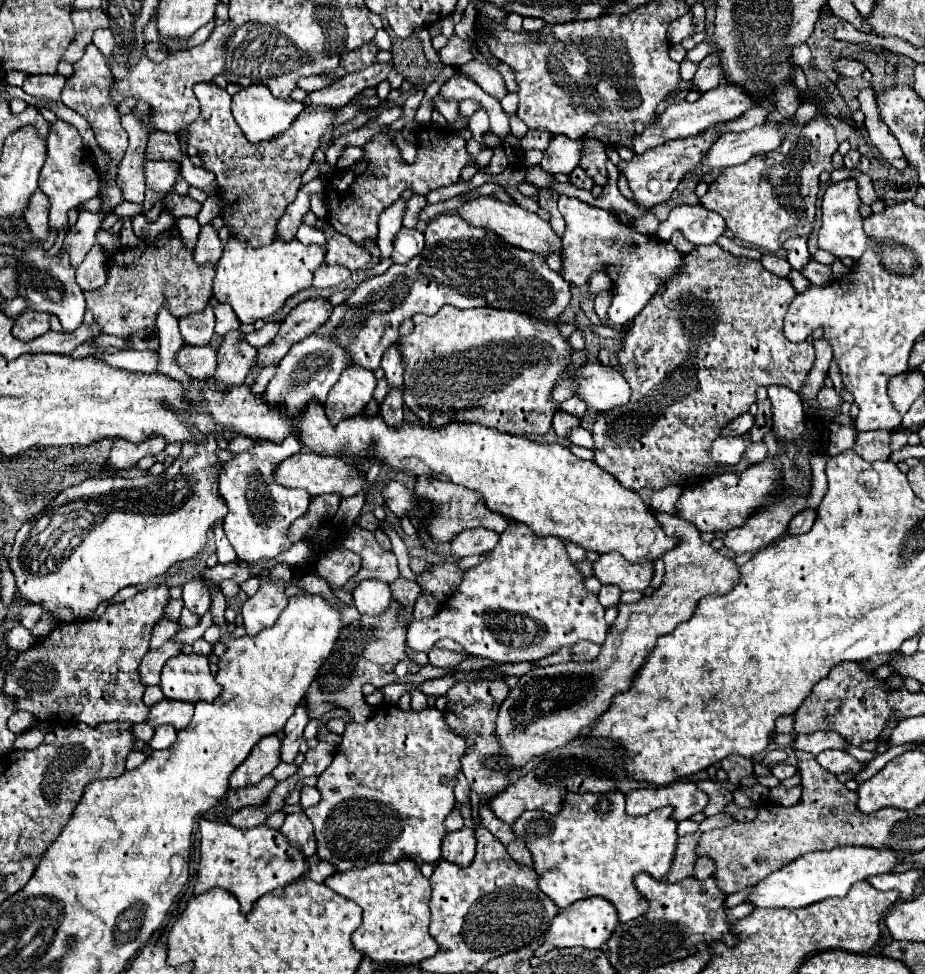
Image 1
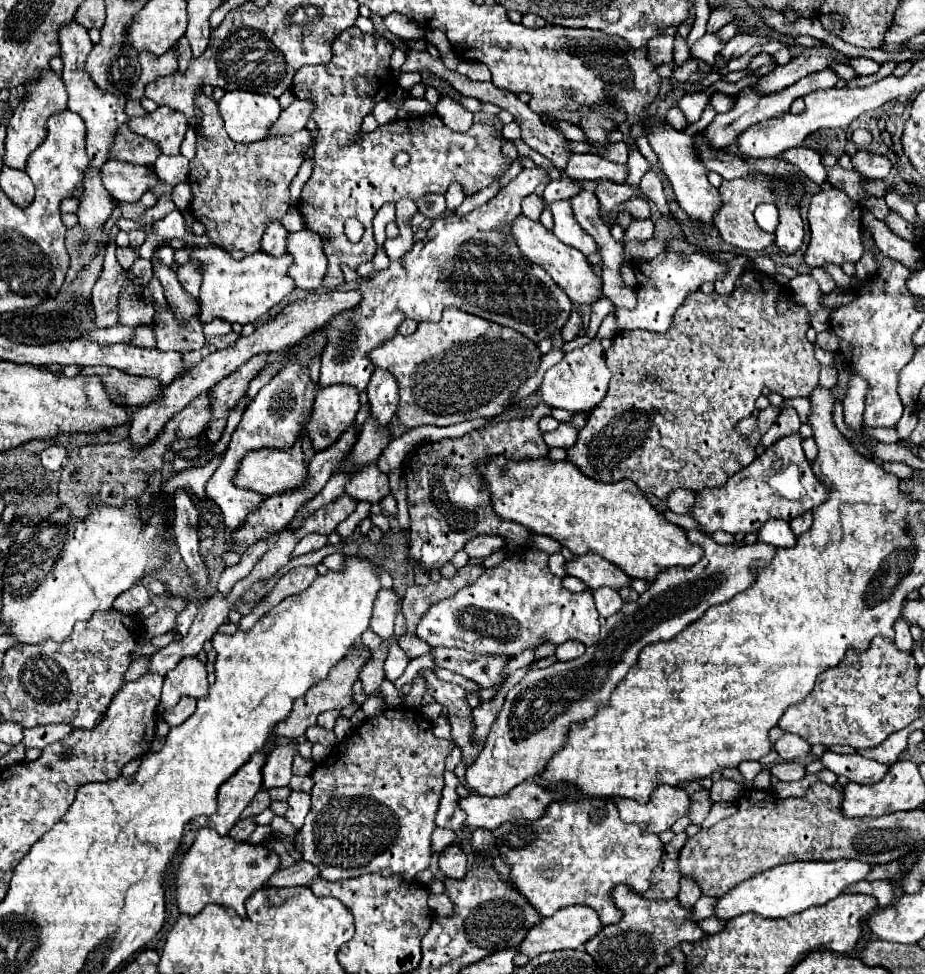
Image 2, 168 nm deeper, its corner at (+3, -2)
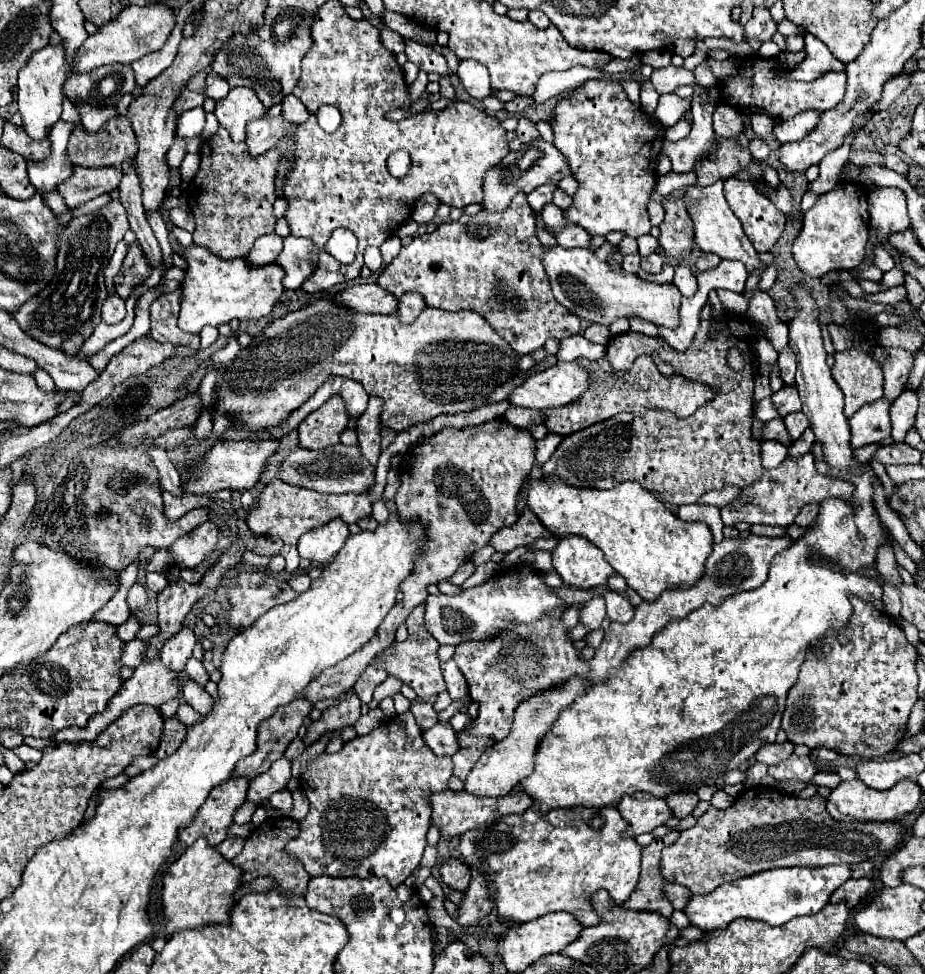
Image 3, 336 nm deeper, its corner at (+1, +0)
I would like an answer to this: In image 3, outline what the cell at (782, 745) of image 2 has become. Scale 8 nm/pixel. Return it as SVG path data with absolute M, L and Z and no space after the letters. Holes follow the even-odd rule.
M790 742L784 744L764 744L758 752L756 752L756 760L770 766L770 764L778 764L782 760L786 760L792 754L794 746Z

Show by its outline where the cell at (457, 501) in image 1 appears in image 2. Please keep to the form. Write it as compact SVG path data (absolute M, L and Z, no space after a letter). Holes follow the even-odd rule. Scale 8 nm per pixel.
M530 416L526 418L516 418L516 420L508 420L508 422L500 422L500 424L492 424L486 428L478 428L468 432L462 438L454 438L454 440L440 440L440 442L432 442L426 444L422 450L426 452L418 452L416 460L410 460L410 464L404 468L404 478L408 482L408 512L410 512L410 552L408 556L412 560L418 560L420 566L424 566L426 570L432 568L440 568L446 562L452 560L452 556L464 548L464 542L468 542L472 536L476 534L492 534L492 536L500 536L506 542L506 548L516 548L516 546L526 546L530 540L530 532L524 530L524 526L516 524L516 522L506 522L502 518L498 518L490 506L490 494L476 470L476 464L484 458L502 454L506 458L512 460L520 460L520 458L540 458L548 454L548 446L542 440L542 432L538 428L538 420Z

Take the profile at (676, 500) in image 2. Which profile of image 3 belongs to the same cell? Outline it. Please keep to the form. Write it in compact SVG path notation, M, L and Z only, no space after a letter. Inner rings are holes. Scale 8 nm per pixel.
M724 486L724 488L720 488L720 490L710 490L710 492L706 492L706 496L702 496L702 500L698 500L698 502L700 502L700 504L710 504L710 506L722 508L722 506L730 504L730 500L738 498L740 492L742 492L742 488L738 488L738 486Z

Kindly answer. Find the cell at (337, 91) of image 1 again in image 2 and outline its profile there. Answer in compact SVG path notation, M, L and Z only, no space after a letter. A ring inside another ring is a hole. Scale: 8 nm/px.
M296 98L284 110L284 114L280 114L280 118L276 120L272 136L276 136L276 134L292 134L296 130L302 130L306 126L306 122L310 120L314 110L316 110L316 104L312 100L298 100Z

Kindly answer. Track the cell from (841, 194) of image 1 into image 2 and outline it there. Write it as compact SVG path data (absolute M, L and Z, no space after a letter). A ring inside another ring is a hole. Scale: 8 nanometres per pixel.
M830 188L828 192L818 192L812 196L808 224L810 224L810 244L804 254L804 260L810 268L824 264L844 264L858 262L862 256L860 246L860 204L852 202L848 194L838 188Z

